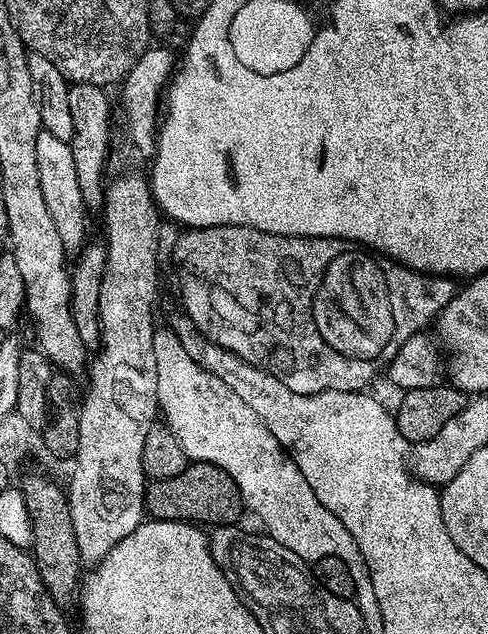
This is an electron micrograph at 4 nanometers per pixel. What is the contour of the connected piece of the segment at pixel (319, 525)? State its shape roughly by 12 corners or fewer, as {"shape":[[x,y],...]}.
{"shape":[[168,326],[157,407],[188,459],[235,482],[264,531],[373,591],[347,526],[267,426]]}

